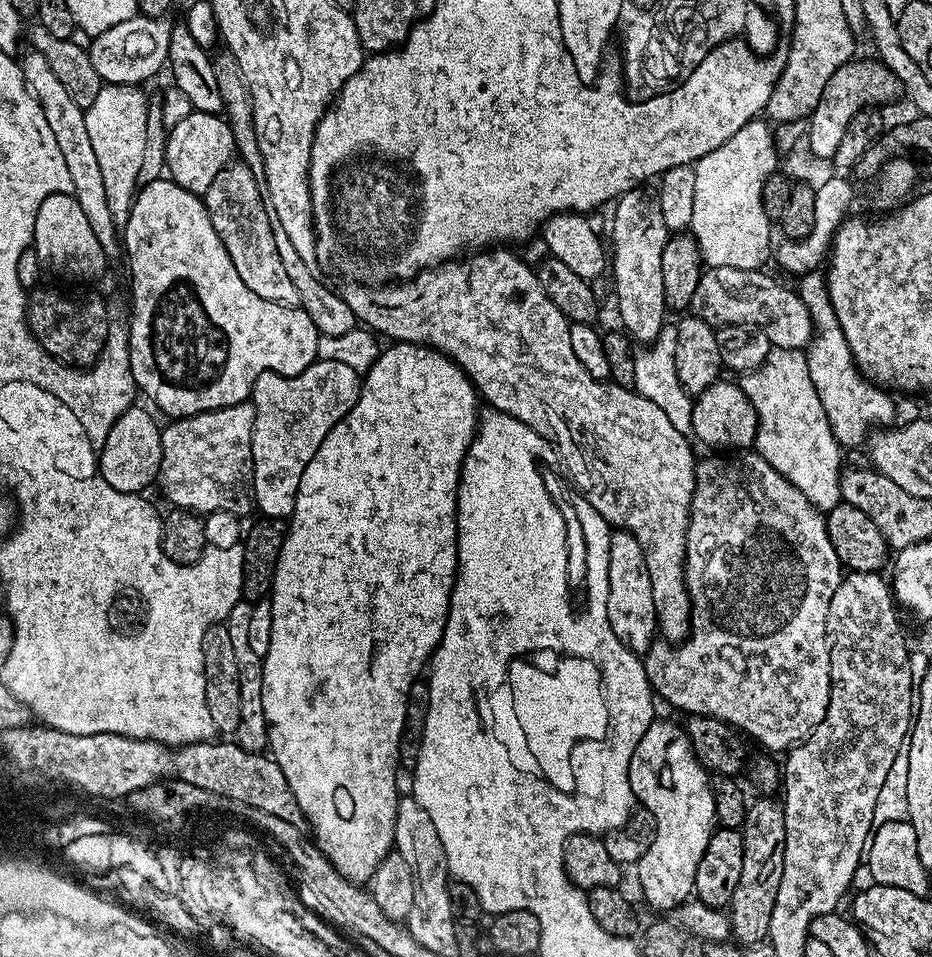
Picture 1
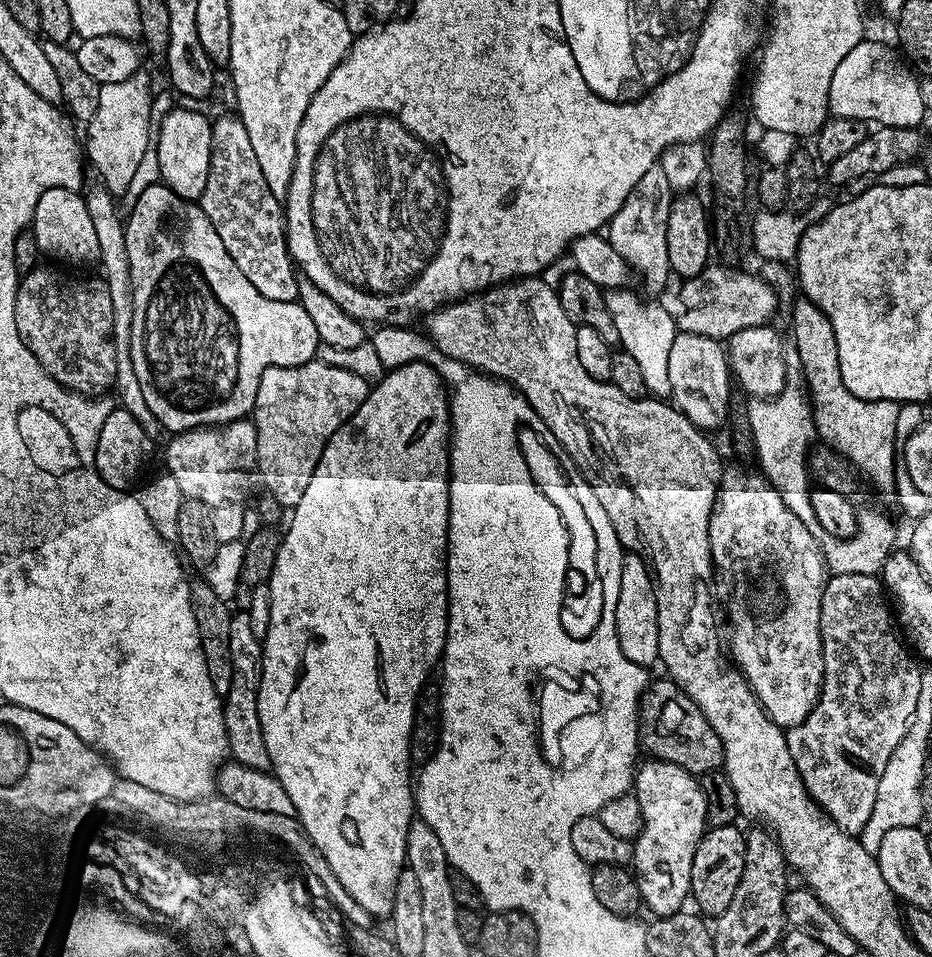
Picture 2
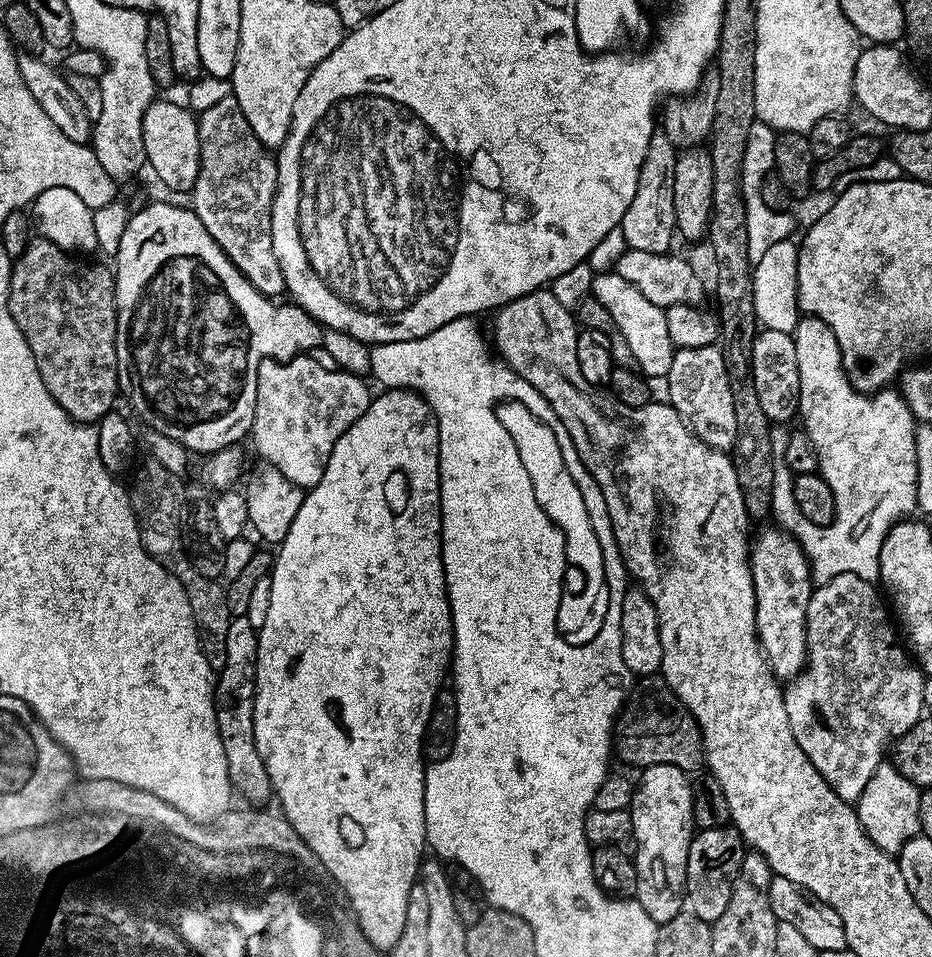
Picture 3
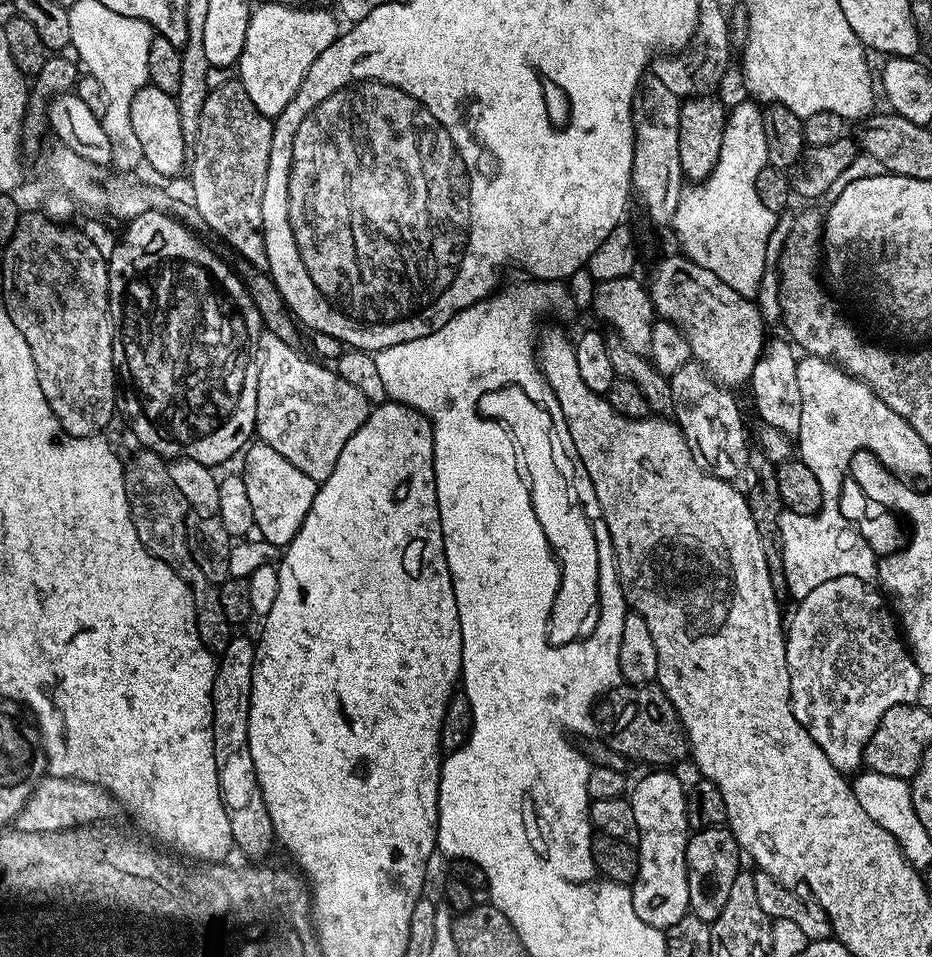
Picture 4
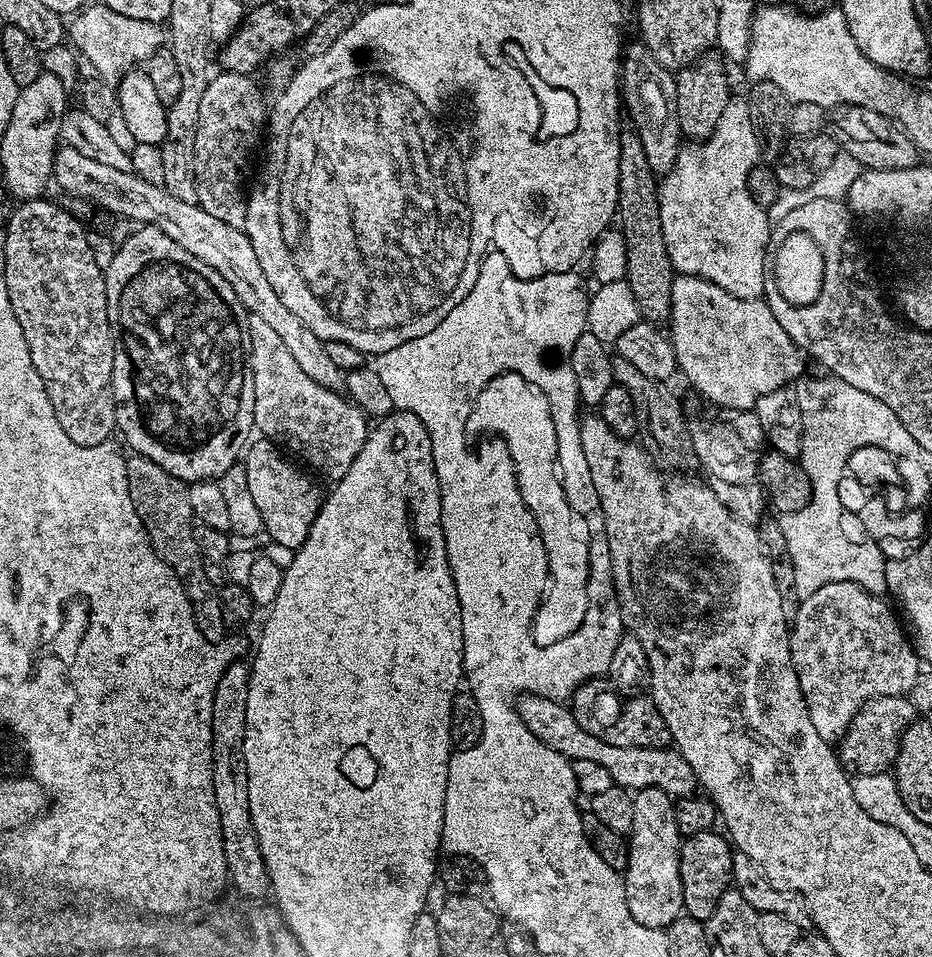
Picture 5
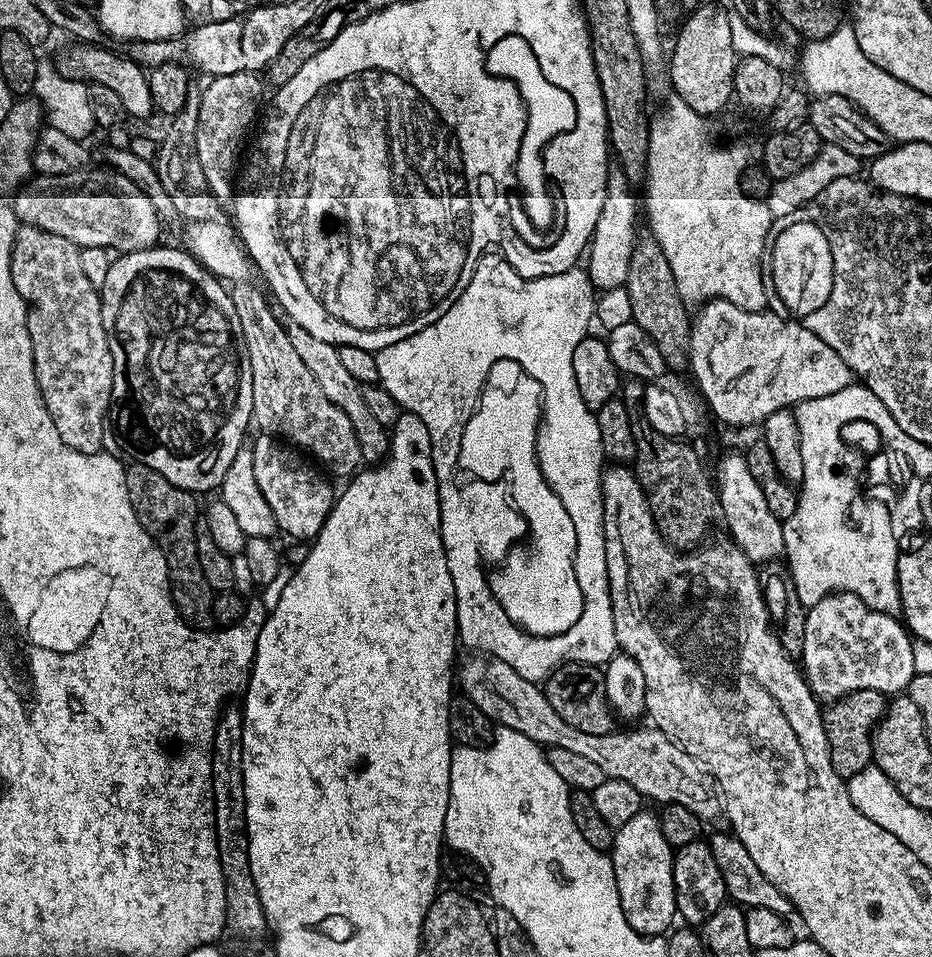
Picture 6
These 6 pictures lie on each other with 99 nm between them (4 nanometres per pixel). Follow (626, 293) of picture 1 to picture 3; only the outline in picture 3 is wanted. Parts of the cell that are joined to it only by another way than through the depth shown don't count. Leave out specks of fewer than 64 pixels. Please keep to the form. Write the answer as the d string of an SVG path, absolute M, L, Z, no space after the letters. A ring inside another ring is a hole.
M654 134L650 146L644 155L642 170L638 174L638 190L634 190L634 202L622 218L618 229L624 235L625 245L634 250L667 253L676 232L676 215L674 214L674 166L678 149L671 144L667 136Z

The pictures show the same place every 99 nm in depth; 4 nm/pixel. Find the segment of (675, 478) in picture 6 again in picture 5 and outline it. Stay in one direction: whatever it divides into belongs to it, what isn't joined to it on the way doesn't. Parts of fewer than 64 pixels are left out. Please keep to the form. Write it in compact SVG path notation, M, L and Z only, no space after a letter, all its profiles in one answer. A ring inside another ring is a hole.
M613 355L612 358L612 379L613 383L630 390L630 398L633 399L634 408L640 415L640 432L648 435L649 442L656 447L655 459L668 470L695 469L697 462L692 441L692 428L689 425L686 426L681 402L664 401L665 385L659 380L647 378L646 374L639 373L630 362L627 362L626 358L618 355Z

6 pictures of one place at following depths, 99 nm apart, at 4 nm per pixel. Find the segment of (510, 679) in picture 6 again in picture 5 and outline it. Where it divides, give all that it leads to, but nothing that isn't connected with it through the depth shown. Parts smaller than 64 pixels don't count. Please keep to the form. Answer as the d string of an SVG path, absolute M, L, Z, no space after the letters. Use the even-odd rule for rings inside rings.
M525 695L519 701L518 711L522 722L528 727L530 734L534 734L534 738L546 742L550 750L558 750L567 760L598 762L598 766L603 766L610 774L613 785L629 790L660 788L673 798L691 796L697 791L698 781L694 770L690 762L686 762L686 758L682 758L675 747L610 746L610 742L602 742L602 738L594 738L594 734L586 734L586 730L578 726L567 703L551 700L545 696Z

